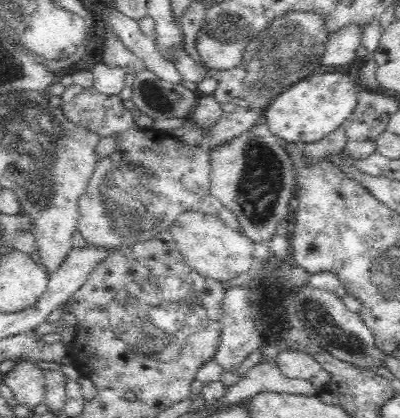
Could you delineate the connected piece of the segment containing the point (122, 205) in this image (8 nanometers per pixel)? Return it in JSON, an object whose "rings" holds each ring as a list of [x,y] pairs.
{"rings":[[[71,85],[65,89],[56,104],[67,119],[77,126],[96,132],[100,138],[120,135],[116,151],[100,160],[93,171],[85,192],[79,197],[79,220],[77,229],[87,245],[115,250],[124,245],[151,240],[156,234],[169,231],[179,214],[202,212],[218,216],[229,228],[240,230],[238,218],[210,190],[211,164],[207,150],[177,140],[169,132],[158,129],[137,128],[133,114],[125,109],[120,95],[101,94],[94,86],[83,88]]]}

